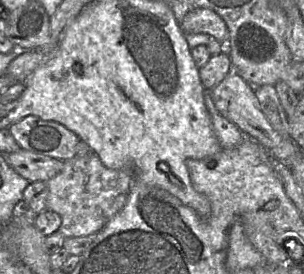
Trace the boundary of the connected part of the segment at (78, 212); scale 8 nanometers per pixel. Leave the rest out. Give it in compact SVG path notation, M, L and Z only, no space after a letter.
M96 154L75 156L64 161L62 170L47 182L47 210L61 218L58 229L65 238L84 237L98 233L125 206L133 175L127 170L106 168Z

